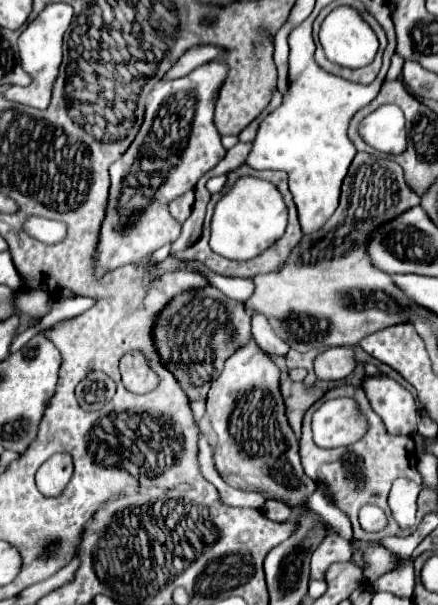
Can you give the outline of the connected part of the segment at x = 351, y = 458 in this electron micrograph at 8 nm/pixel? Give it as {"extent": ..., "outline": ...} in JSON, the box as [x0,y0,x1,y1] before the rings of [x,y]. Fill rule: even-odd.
{"extent":[299,388,421,541],"outline":[[[335,388],[326,392],[323,397],[305,411],[302,423],[302,435],[301,441],[299,441],[299,453],[301,453],[301,463],[303,463],[303,469],[305,473],[311,477],[311,479],[317,479],[317,481],[323,481],[331,487],[333,495],[335,495],[335,505],[342,511],[347,511],[347,515],[351,517],[351,523],[353,523],[353,535],[357,539],[375,541],[389,535],[395,537],[403,537],[403,535],[409,535],[413,529],[409,531],[403,531],[397,527],[397,523],[393,519],[390,508],[388,505],[388,495],[391,487],[391,483],[399,477],[407,477],[411,481],[417,481],[421,483],[421,475],[417,473],[417,455],[414,439],[411,438],[411,442],[407,439],[407,436],[393,436],[389,435],[385,431],[385,425],[383,421],[379,419],[379,415],[371,409],[369,405],[369,399],[367,399],[367,405],[359,405],[362,413],[366,416],[367,423],[369,423],[369,429],[367,433],[357,441],[355,445],[351,447],[337,447],[337,449],[321,449],[313,443],[311,421],[313,411],[320,407],[327,397],[335,397]],[[363,505],[377,505],[381,507],[388,519],[386,527],[381,530],[377,536],[374,533],[363,531],[359,527],[359,509]]]}

